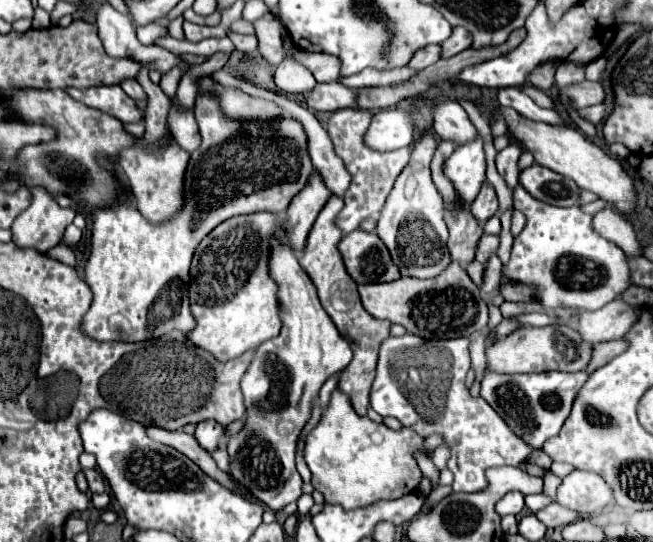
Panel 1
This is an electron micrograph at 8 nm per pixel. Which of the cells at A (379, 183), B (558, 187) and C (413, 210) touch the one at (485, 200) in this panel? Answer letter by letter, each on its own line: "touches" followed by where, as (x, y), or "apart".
A: apart
B: apart
C: apart

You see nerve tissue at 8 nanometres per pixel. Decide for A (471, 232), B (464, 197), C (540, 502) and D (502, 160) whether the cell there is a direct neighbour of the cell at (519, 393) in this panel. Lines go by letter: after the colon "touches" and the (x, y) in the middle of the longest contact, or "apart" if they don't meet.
A: apart
B: apart
C: apart
D: apart

